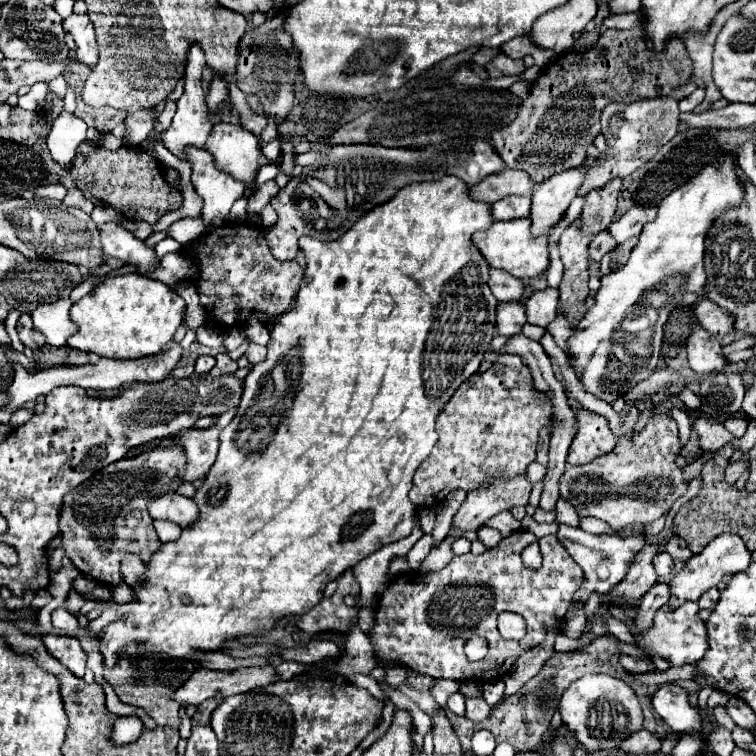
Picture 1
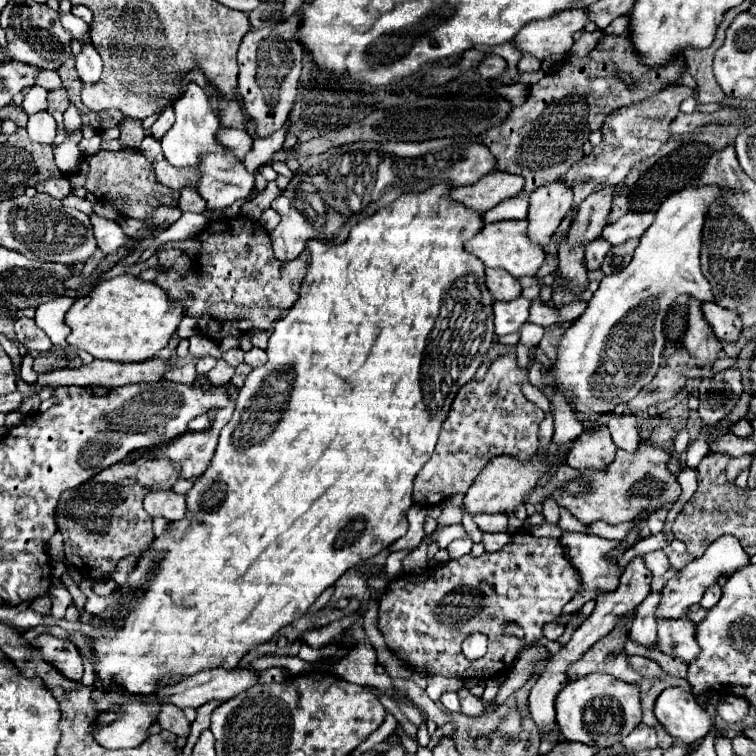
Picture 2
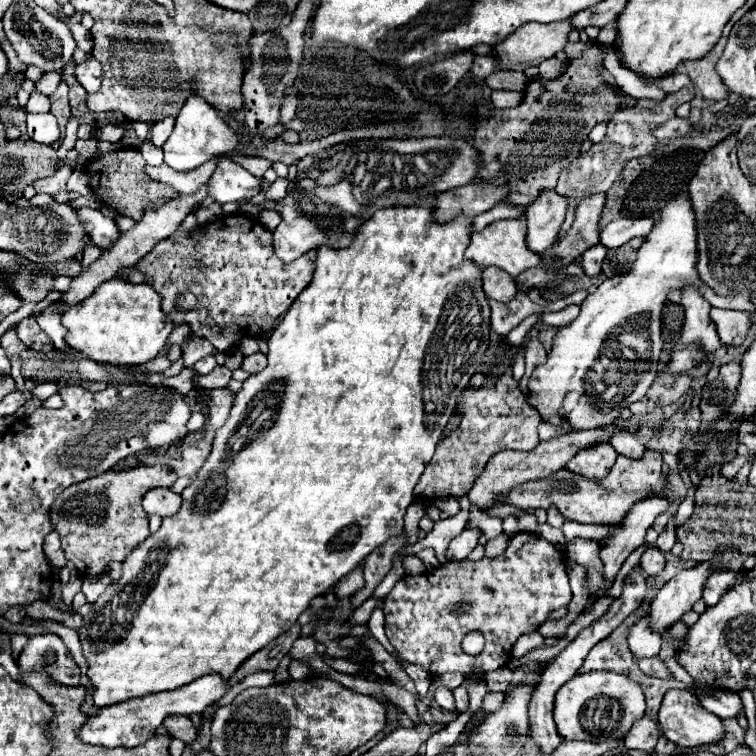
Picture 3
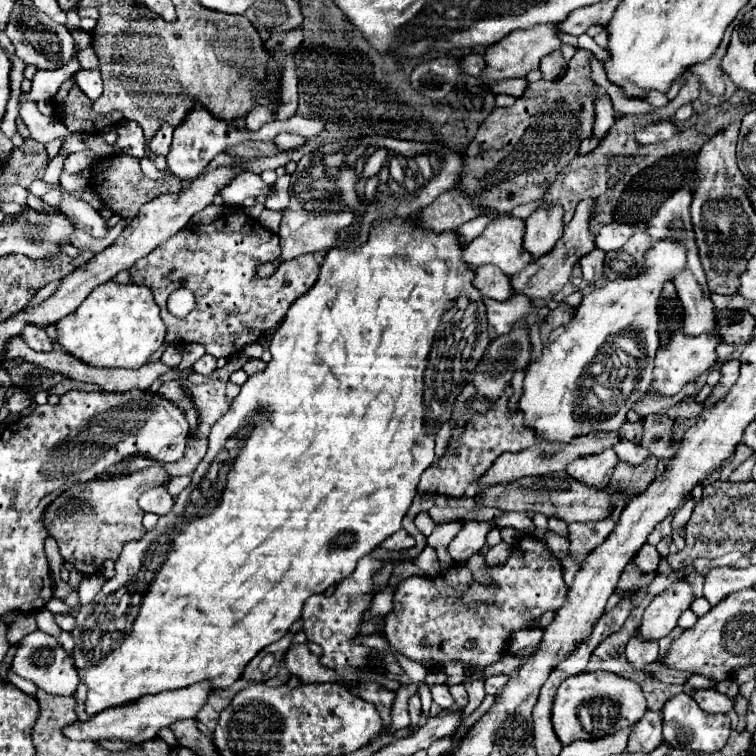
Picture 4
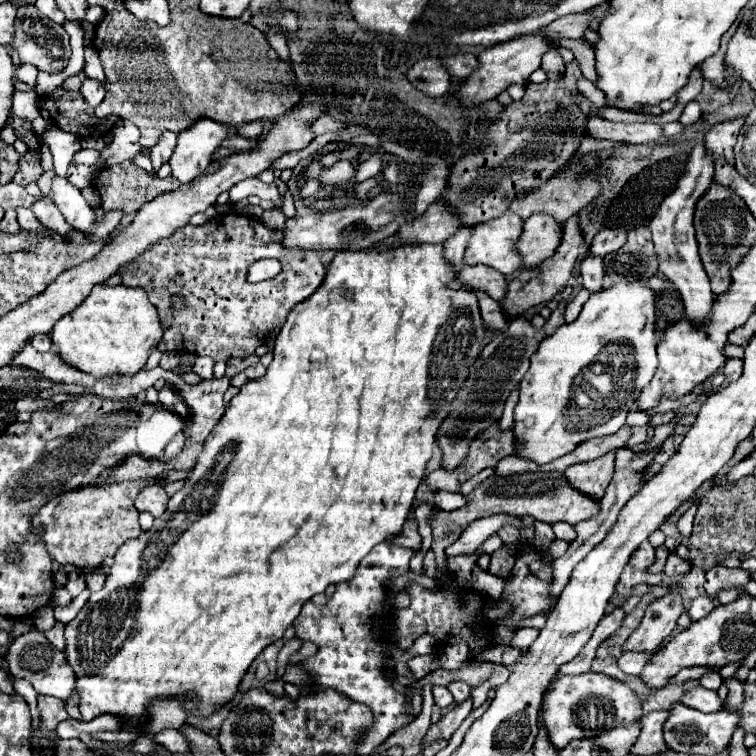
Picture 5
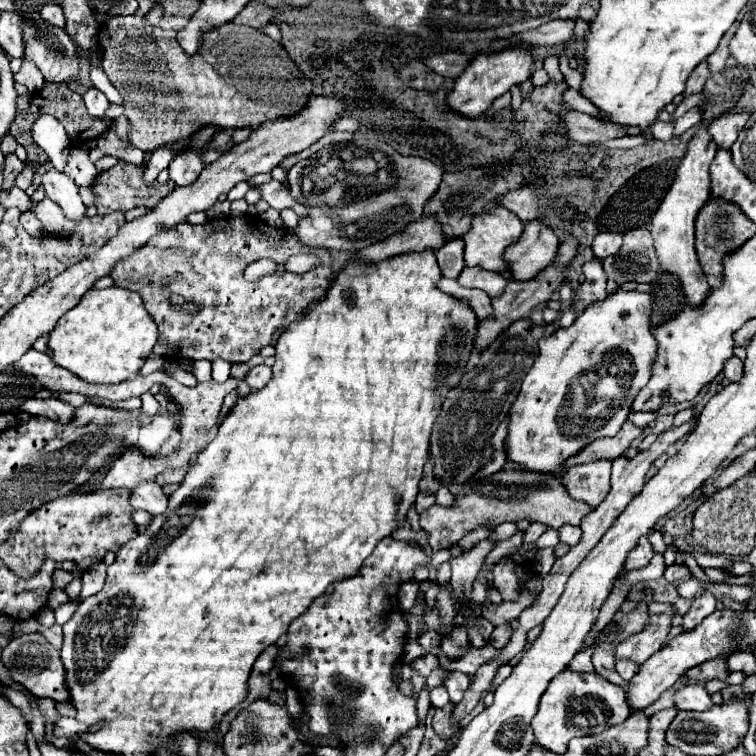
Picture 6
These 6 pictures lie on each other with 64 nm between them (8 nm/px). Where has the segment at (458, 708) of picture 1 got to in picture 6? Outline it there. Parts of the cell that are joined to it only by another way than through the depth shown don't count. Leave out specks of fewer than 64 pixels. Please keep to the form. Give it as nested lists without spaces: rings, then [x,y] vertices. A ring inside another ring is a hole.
[[[436,686],[430,690],[430,702],[434,708],[446,708],[450,704],[450,698],[448,698],[448,692],[444,686]]]

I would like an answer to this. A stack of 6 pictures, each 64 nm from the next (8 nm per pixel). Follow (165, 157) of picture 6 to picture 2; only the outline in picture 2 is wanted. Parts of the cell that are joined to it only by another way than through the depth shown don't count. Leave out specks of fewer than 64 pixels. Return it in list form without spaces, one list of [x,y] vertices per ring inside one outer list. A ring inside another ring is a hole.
[[[170,106],[170,108],[166,108],[166,110],[158,116],[158,120],[152,124],[152,128],[150,128],[152,138],[162,140],[162,136],[172,128],[172,124],[174,124],[174,108]]]

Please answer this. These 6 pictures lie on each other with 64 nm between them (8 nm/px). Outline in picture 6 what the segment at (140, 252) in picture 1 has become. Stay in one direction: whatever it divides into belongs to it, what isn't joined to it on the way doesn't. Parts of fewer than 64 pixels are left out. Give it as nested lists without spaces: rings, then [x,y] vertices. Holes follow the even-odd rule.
[[[50,168],[48,172],[42,174],[42,186],[46,190],[46,196],[52,198],[70,220],[80,222],[86,218],[84,216],[86,206],[82,204],[82,198],[78,194],[78,186],[64,172]]]

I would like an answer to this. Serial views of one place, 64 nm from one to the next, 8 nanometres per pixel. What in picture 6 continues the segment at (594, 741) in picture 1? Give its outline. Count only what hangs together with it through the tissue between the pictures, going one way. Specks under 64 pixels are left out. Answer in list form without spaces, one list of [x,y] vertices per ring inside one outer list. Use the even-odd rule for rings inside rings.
[[[564,670],[546,688],[540,700],[540,708],[532,718],[532,730],[536,736],[536,744],[556,754],[564,754],[566,744],[572,738],[602,732],[604,728],[624,722],[628,716],[630,716],[630,706],[624,688],[606,682],[598,674],[578,674]]]

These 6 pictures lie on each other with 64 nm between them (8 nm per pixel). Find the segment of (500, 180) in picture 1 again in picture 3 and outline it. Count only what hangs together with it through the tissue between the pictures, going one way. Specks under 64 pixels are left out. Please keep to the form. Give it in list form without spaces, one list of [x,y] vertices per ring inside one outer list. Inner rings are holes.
[[[466,184],[460,188],[452,188],[438,196],[434,204],[434,220],[438,224],[446,224],[450,220],[456,220],[458,216],[474,218],[490,208],[494,208],[498,202],[504,200],[508,194],[508,188],[492,188],[490,184]]]

